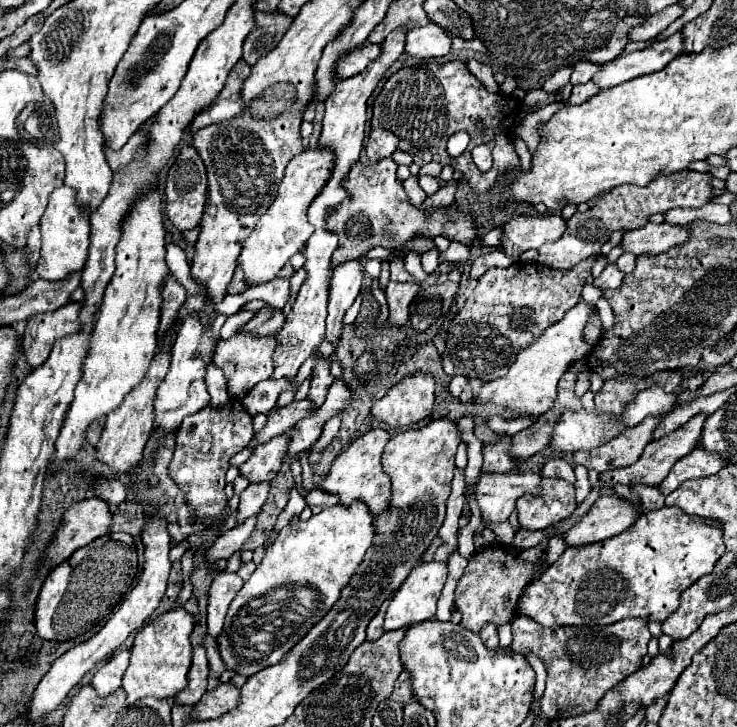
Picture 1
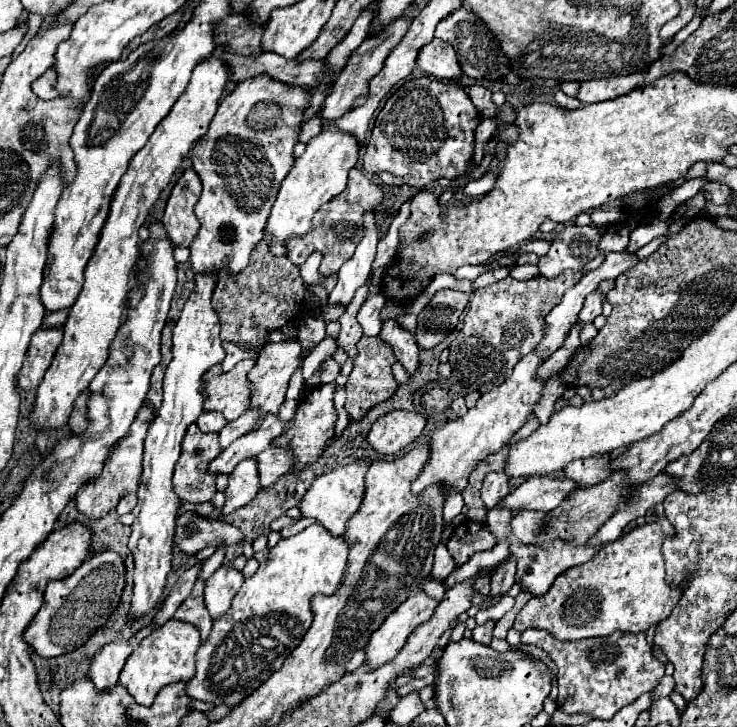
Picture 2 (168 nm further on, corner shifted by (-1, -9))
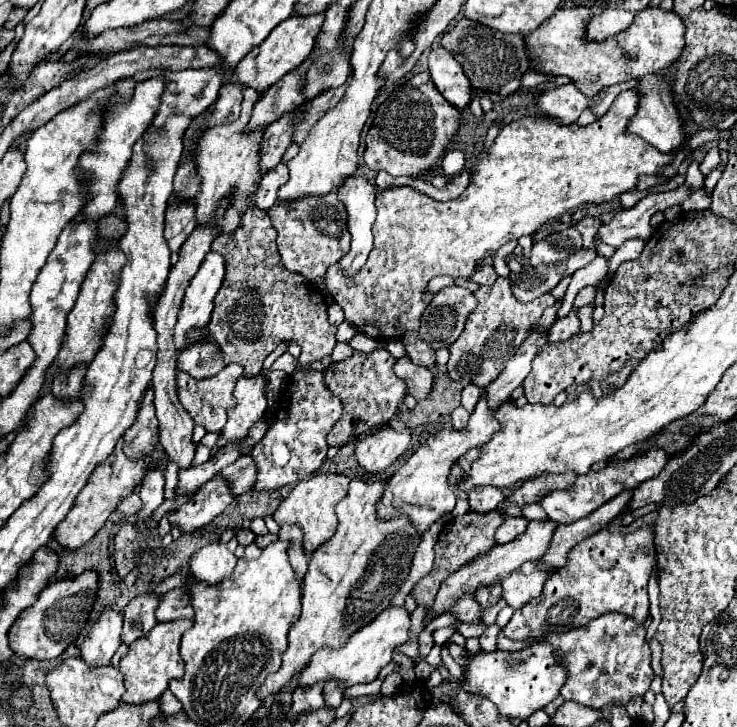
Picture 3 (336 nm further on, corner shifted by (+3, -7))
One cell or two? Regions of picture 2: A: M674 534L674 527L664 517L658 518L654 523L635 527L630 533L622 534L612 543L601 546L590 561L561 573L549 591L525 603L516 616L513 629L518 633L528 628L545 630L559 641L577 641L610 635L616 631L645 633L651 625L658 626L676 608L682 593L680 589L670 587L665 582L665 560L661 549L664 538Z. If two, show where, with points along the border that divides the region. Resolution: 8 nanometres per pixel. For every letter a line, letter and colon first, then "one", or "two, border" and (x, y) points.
A: one

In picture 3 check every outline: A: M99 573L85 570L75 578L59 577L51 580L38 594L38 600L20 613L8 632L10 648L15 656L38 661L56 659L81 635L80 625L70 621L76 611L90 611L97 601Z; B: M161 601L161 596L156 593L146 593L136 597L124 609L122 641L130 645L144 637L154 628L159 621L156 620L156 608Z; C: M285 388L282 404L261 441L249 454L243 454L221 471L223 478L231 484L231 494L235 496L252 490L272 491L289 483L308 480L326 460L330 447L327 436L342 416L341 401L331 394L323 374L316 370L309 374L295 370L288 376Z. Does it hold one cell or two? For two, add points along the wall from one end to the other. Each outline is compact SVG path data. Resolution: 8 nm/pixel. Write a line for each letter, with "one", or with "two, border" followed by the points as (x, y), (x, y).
A: one
B: one
C: two, border (248, 454), (252, 457), (257, 467), (257, 476), (253, 485), (254, 489)

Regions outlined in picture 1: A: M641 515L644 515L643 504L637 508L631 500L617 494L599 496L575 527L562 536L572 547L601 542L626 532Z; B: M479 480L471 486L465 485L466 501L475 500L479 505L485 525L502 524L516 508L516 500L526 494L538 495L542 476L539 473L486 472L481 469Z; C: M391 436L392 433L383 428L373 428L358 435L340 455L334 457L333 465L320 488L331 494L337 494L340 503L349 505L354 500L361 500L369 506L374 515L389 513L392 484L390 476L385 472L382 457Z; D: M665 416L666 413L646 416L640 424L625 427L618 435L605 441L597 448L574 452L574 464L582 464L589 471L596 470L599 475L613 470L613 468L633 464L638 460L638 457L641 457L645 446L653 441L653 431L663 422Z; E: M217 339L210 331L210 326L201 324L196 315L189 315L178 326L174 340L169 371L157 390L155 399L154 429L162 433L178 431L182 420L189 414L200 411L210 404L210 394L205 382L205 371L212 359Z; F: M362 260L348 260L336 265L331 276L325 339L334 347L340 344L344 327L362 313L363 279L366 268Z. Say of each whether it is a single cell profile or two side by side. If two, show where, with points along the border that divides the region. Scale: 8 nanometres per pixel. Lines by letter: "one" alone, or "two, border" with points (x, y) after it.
A: one
B: one
C: one
D: one
E: one
F: two, border (362, 292), (354, 299), (342, 316), (342, 324), (344, 326)

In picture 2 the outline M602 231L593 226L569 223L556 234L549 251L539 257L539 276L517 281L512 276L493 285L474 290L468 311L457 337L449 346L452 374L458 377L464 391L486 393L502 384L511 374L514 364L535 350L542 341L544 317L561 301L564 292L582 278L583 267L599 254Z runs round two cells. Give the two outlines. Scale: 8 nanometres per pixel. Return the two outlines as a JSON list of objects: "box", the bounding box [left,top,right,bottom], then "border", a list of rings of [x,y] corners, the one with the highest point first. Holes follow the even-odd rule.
[{"box":[539,224,602,278],"border":[[[567,224],[549,244],[548,253],[539,257],[539,275],[555,278],[566,269],[581,271],[589,261],[599,255],[598,243],[601,236],[602,231],[595,225]]]},{"box":[449,269,582,394],"border":[[[566,269],[555,278],[539,275],[528,281],[517,281],[508,276],[493,285],[474,290],[457,337],[449,346],[452,374],[458,377],[464,391],[476,390],[484,394],[502,384],[510,376],[514,364],[542,341],[544,317],[582,275],[582,270]]]}]

